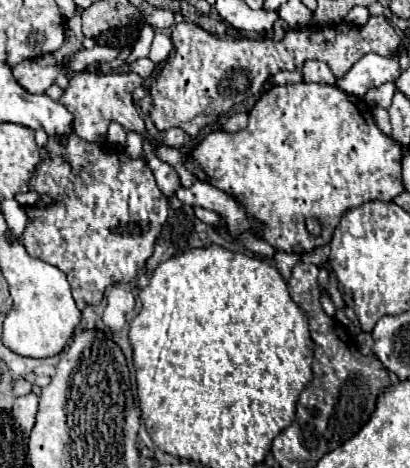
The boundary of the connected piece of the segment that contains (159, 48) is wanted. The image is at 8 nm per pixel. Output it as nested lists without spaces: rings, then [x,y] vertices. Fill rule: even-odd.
[[[158,32],[156,36],[154,36],[154,40],[152,40],[152,46],[150,46],[150,60],[152,62],[164,62],[168,56],[170,56],[170,50],[172,50],[172,40],[170,40],[170,36],[166,36],[166,34],[162,34],[162,32]]]

